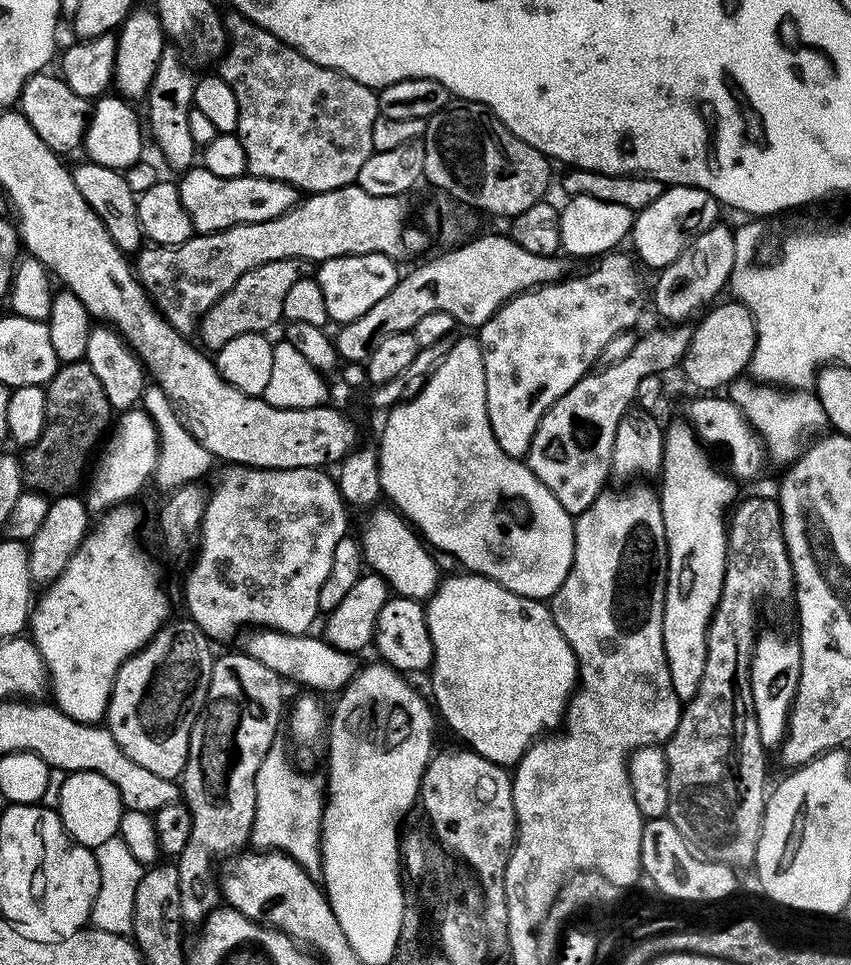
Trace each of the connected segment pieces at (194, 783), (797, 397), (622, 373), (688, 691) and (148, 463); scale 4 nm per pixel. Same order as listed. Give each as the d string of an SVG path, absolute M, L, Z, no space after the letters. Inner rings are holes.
M247 654L217 659L212 665L208 703L190 730L188 761L182 773L182 800L188 805L192 815L190 842L175 857L178 870L178 890L180 891L180 919L185 925L203 925L211 912L215 912L222 900L218 887L217 873L212 873L212 856L231 857L249 847L252 827L256 818L256 779L258 766L266 754L277 743L276 731L280 728L280 715L285 715L284 688L281 676L268 669Z
M748 378L733 380L730 391L732 391L730 398L739 406L741 414L751 424L752 431L762 441L767 455L769 452L772 456L791 457L797 451L796 442L802 435L814 430L820 434L829 427L820 400L815 394L809 394L807 391L781 390L779 387L753 382Z
M680 322L675 326L660 327L664 328L641 335L634 350L620 362L597 367L582 377L540 419L528 447L526 463L573 518L583 514L605 491L607 484L604 483L612 472L618 424L635 401L638 382L642 382L642 378L668 374L675 364L677 367L683 361L690 346L692 328L689 325Z
M687 423L667 425L664 463L658 480L662 522L668 543L664 649L670 666L670 682L674 682L674 690L684 702L696 693L702 682L702 670L706 670L708 627L720 601L728 561L726 513L738 500L737 481L712 468L712 460L704 451L705 445Z
M143 410L125 411L115 421L114 427L107 437L107 444L108 453L101 458L100 465L97 466L96 473L92 476L88 496L86 495L87 507L96 514L103 514L113 506L131 501L133 499L131 496L138 495L143 490L144 483L148 484L153 479L159 454L156 429L152 425L152 420Z

